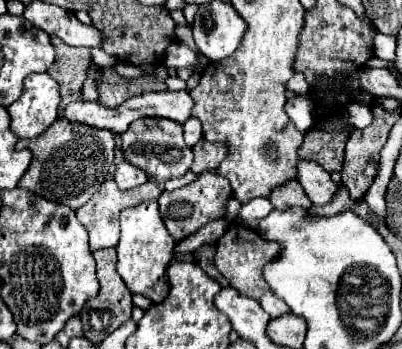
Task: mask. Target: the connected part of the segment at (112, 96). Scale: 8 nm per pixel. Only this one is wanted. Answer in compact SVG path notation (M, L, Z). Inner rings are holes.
M113 68L105 70L103 84L99 84L99 98L107 108L115 108L129 100L131 96L139 96L141 92L157 92L167 90L163 82L155 82L151 76L137 78L137 80L125 80L121 78Z

